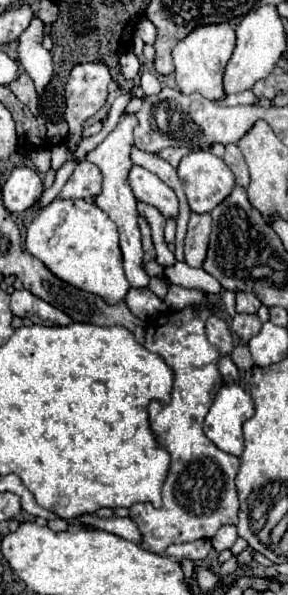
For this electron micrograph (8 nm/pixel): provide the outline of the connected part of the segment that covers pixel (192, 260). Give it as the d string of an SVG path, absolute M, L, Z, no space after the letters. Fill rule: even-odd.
M192 213L190 215L188 233L186 233L186 249L184 249L186 263L190 267L200 267L204 263L204 259L206 259L210 225L212 225L210 213L204 213L204 215Z

